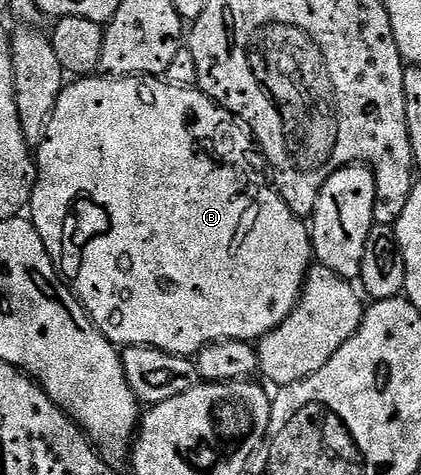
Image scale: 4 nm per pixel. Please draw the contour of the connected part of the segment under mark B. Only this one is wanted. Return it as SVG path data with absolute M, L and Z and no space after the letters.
M80 77L69 82L64 91L58 97L58 105L54 105L54 113L48 118L48 128L44 134L44 140L35 148L36 160L36 184L32 190L32 202L30 204L30 221L34 229L38 229L38 237L42 237L42 245L46 245L46 253L50 253L52 264L56 267L61 279L68 284L69 289L76 294L76 300L86 309L86 313L94 321L94 325L101 333L115 343L117 348L125 347L157 347L171 355L187 355L194 357L206 345L217 343L223 339L237 339L243 343L259 341L266 333L270 333L290 313L296 304L300 302L300 292L304 289L304 278L308 276L308 268L314 262L312 253L312 237L310 227L301 216L295 215L286 205L286 201L276 190L275 186L264 187L264 171L266 175L266 160L254 146L249 132L232 116L224 107L219 107L213 99L199 89L191 87L175 87L160 77Z

